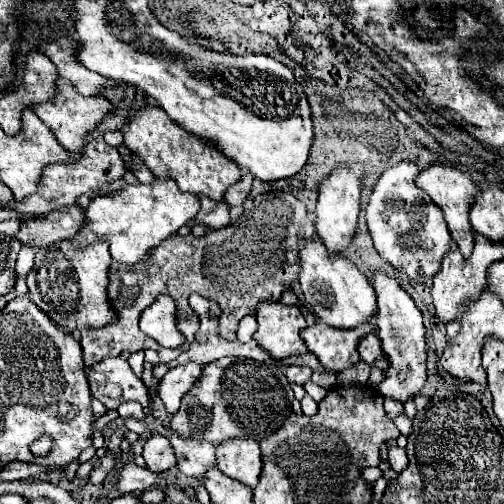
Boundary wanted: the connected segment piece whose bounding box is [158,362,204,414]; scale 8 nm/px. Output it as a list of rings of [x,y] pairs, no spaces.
[[[188,362],[184,366],[176,366],[176,368],[170,368],[164,378],[160,380],[160,386],[158,386],[158,394],[160,398],[164,400],[164,406],[170,414],[178,412],[180,408],[180,400],[182,396],[188,392],[188,388],[194,384],[194,380],[200,376],[202,372],[202,364],[198,362]]]

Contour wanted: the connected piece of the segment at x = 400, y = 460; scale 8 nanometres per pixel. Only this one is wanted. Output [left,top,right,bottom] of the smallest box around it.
[388,446,408,472]

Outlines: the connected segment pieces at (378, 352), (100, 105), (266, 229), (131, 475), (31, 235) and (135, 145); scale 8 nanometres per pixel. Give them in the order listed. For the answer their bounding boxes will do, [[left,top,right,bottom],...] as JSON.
[[358,334,390,370],[34,80,112,154],[80,192,314,368],[118,464,168,494],[16,204,86,248],[122,106,240,200]]

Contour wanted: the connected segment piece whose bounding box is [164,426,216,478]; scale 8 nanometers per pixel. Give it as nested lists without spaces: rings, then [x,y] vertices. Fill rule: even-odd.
[[[164,426],[164,436],[170,440],[170,444],[176,450],[178,458],[178,468],[186,476],[192,478],[202,478],[202,474],[210,468],[216,466],[216,456],[214,456],[214,444],[208,440],[196,440],[192,436],[184,436],[170,426]]]

